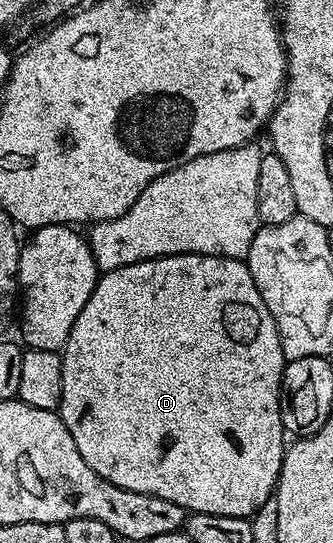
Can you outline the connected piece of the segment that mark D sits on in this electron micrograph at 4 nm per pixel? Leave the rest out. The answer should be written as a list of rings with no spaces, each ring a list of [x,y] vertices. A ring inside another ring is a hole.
[[[171,254],[165,258],[151,258],[117,270],[105,270],[97,277],[94,292],[90,300],[86,300],[86,308],[78,312],[78,320],[74,320],[74,328],[70,328],[70,336],[62,351],[62,400],[58,413],[60,419],[66,424],[66,428],[70,428],[70,436],[74,436],[74,444],[78,444],[78,452],[82,452],[82,460],[86,460],[86,464],[90,464],[90,468],[94,468],[94,472],[98,472],[102,480],[110,480],[110,484],[118,488],[126,488],[130,492],[146,492],[150,496],[162,496],[162,500],[174,500],[174,504],[178,504],[186,512],[251,519],[252,515],[260,511],[262,504],[266,504],[273,497],[276,481],[280,478],[284,463],[286,431],[282,424],[282,412],[280,411],[280,386],[284,382],[285,365],[284,349],[280,343],[280,333],[274,324],[274,316],[270,308],[266,308],[266,300],[262,300],[258,292],[258,284],[254,284],[254,276],[250,272],[247,261],[202,254]]]

